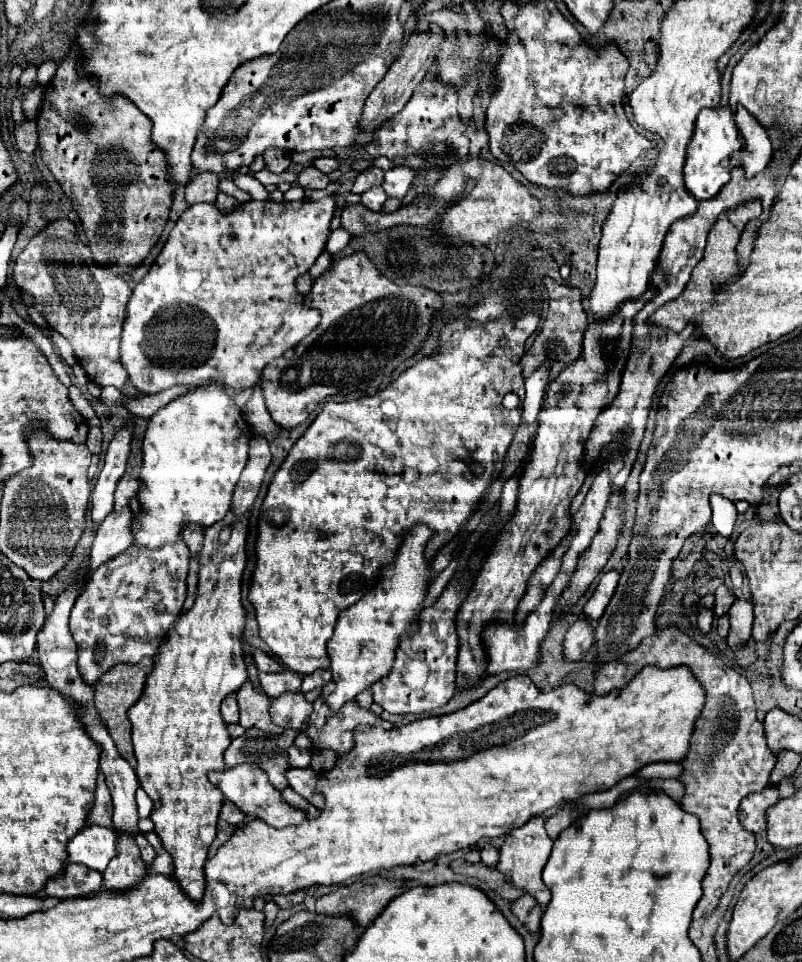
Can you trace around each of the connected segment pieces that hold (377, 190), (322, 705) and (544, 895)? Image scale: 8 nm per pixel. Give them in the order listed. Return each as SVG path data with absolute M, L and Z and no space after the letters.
M372 186L372 188L368 188L366 192L360 194L360 202L362 202L368 210L376 210L376 212L380 212L382 204L386 202L386 194L384 194L382 186Z
M328 690L314 702L314 712L312 712L312 716L310 716L310 722L308 722L306 730L302 730L302 732L296 736L294 746L298 746L298 748L308 748L308 750L324 750L324 748L328 748L328 750L334 750L336 754L344 754L344 752L348 752L348 750L352 748L352 732L354 732L354 728L356 728L358 724L374 724L374 726L382 726L384 730L392 728L390 722L380 720L380 718L378 718L376 714L372 714L370 710L358 708L356 702L348 702L348 704L344 704L338 712L332 712L332 710L328 708L326 700L324 700L326 694L328 694Z
M534 816L534 818L530 818L530 822L526 822L526 826L520 826L518 830L512 830L506 836L504 844L500 846L500 862L496 866L514 888L520 888L520 890L532 894L542 910L550 902L550 890L542 882L542 870L544 870L544 866L546 866L546 862L550 858L552 846L554 846L554 842L546 834L544 818L542 816Z

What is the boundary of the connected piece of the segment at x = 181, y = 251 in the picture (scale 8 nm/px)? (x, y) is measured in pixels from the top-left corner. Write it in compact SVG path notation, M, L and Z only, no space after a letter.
M324 196L322 200L300 200L300 202L246 202L240 204L236 210L222 214L220 210L216 210L214 204L194 204L190 206L180 220L174 224L162 252L158 254L156 262L152 264L152 268L148 270L148 274L134 286L134 294L126 306L126 322L124 322L124 330L122 330L122 366L126 368L130 382L134 384L134 388L142 394L158 394L170 386L176 384L188 384L188 386L198 386L202 382L208 380L216 380L228 388L234 390L246 390L250 386L254 386L260 378L262 368L272 362L274 358L282 356L286 350L294 348L304 336L308 336L320 322L320 312L318 310L310 310L302 306L302 296L296 292L296 278L302 272L308 272L310 266L316 262L316 258L326 250L326 240L330 234L330 220L336 212L336 196Z

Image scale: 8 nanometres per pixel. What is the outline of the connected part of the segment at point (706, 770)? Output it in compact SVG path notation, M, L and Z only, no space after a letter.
M668 626L664 630L658 630L654 636L644 638L642 644L636 650L628 652L622 660L600 666L594 682L594 692L598 696L604 696L612 690L620 690L644 666L650 664L660 668L686 666L706 692L706 702L702 714L696 720L690 750L678 762L684 768L678 776L678 780L684 784L684 798L680 800L680 808L700 820L700 830L710 846L710 868L702 878L702 898L692 914L694 920L700 920L718 906L718 900L728 888L732 876L754 856L756 838L754 834L742 830L738 822L738 806L744 796L768 786L776 758L768 750L764 726L756 718L750 682L736 670L728 668L718 656L698 646L696 642L690 642L690 638L676 626Z

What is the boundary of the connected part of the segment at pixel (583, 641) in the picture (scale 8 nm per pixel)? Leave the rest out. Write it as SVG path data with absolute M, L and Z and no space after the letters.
M578 618L564 636L564 658L568 662L582 660L584 654L590 650L592 642L594 642L592 624L586 622L586 618Z

